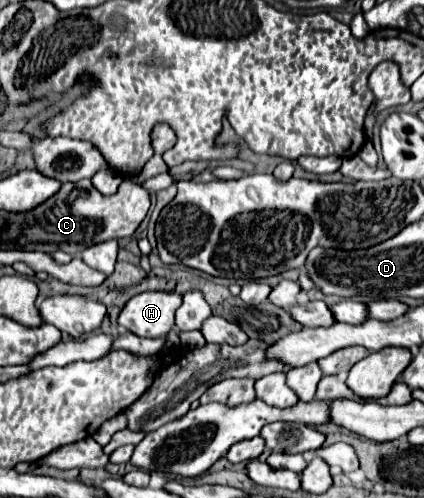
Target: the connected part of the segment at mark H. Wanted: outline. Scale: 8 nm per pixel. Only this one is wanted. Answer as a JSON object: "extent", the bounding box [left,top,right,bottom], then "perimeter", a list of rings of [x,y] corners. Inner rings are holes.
{"extent":[118,293,182,337],"perimeter":[[[140,293],[126,303],[118,323],[138,337],[166,337],[174,329],[174,313],[180,303],[182,295],[178,293]]]}

